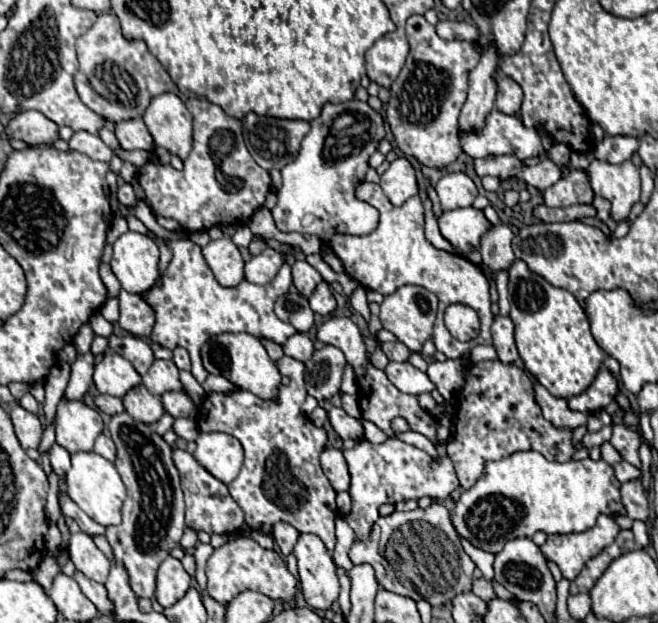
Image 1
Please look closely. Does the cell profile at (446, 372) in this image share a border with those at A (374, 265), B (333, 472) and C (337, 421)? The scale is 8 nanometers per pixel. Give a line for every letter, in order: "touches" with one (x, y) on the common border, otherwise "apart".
A: touches (456, 358)
B: apart
C: apart

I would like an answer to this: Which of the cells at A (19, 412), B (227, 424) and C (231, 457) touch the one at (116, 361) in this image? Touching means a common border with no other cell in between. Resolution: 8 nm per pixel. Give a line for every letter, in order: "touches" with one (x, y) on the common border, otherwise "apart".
A: apart
B: apart
C: apart

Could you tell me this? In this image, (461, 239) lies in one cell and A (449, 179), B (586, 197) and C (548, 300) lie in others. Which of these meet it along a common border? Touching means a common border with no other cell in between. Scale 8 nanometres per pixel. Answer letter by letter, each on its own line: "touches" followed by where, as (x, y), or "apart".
A: touches (457, 208)
B: apart
C: apart

